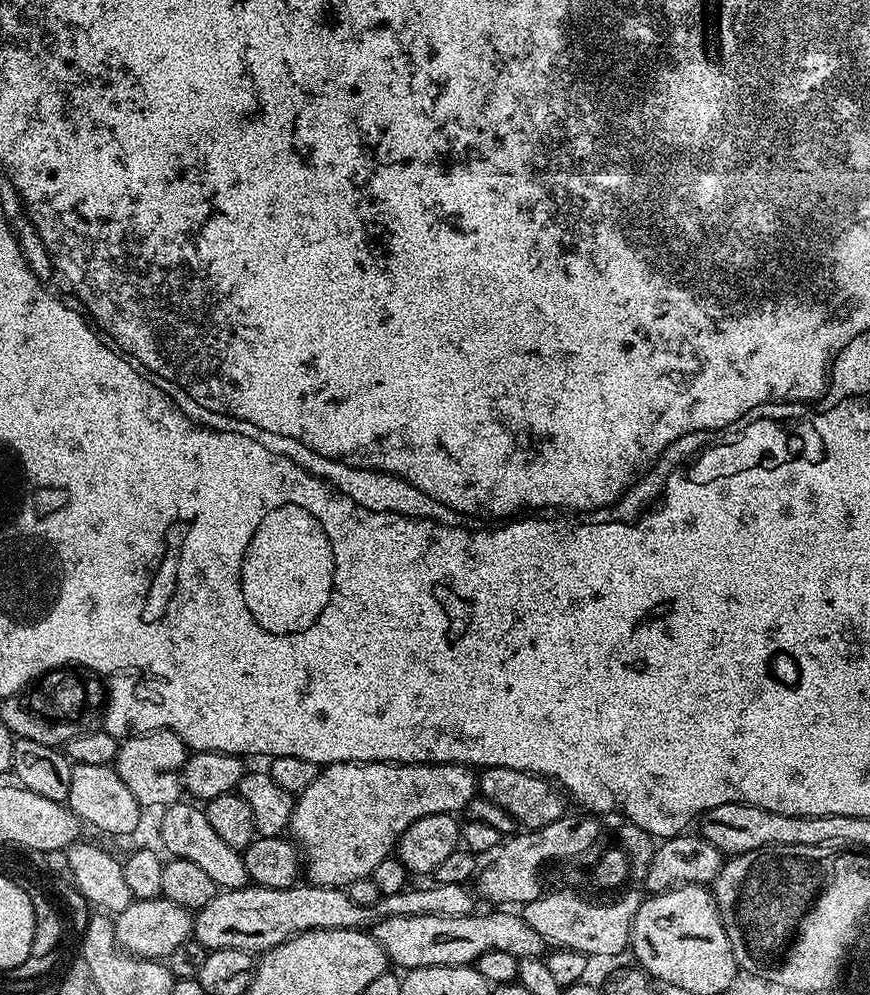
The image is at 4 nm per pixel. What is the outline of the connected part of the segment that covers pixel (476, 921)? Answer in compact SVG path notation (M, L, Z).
M510 910L490 911L488 914L475 912L462 918L442 915L385 916L373 925L372 935L382 945L389 961L402 970L436 965L468 966L490 950L502 950L519 960L541 957L545 953L546 945L541 935L531 930L521 915L514 915Z

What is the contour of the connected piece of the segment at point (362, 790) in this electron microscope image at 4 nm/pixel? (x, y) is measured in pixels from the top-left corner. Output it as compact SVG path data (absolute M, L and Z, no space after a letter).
M373 762L370 764L330 764L321 767L317 771L314 782L306 786L295 797L296 805L292 811L292 817L288 823L291 839L294 841L301 857L302 868L307 879L313 884L323 888L343 888L347 889L350 882L358 882L358 878L371 876L373 870L387 856L393 855L394 849L399 844L402 834L411 824L418 822L418 818L426 818L430 814L453 814L463 813L464 807L468 805L478 795L478 776L469 765L466 764L398 764L395 762Z

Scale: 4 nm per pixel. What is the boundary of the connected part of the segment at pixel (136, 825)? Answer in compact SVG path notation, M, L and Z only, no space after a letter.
M73 764L70 770L70 794L67 798L69 810L85 825L97 828L108 836L132 836L140 828L142 809L138 798L130 794L126 782L118 778L112 764L88 766Z

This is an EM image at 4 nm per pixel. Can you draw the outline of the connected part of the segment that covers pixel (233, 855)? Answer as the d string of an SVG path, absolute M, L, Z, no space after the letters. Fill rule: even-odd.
M177 802L163 809L160 820L160 840L164 843L163 851L169 857L186 862L194 862L200 869L206 870L214 878L217 889L242 888L249 883L243 855L237 849L226 846L222 838L210 826L203 807L195 803ZM196 807L196 808L195 808Z

